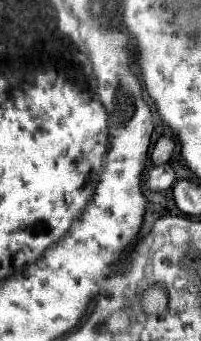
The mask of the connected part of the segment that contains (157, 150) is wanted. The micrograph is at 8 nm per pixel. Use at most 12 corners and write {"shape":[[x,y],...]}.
{"shape":[[159,137],[153,153],[153,165],[163,165],[175,151],[175,141]]}

